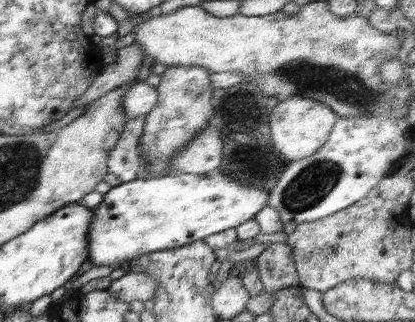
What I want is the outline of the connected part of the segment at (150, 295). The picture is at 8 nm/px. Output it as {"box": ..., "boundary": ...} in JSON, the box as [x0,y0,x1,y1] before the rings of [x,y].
{"box":[108,272,157,303],"boundary":[[[128,272],[121,279],[112,281],[108,290],[113,292],[113,297],[117,301],[123,301],[123,303],[146,302],[155,298],[157,279],[145,273]]]}

